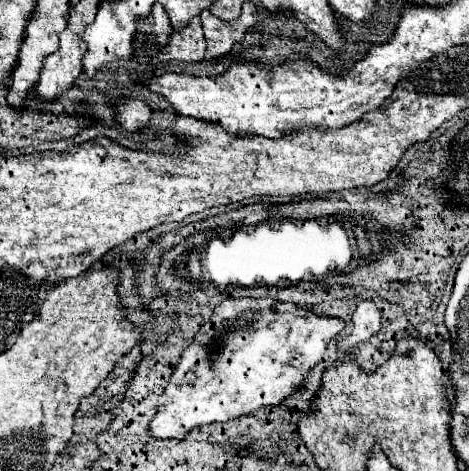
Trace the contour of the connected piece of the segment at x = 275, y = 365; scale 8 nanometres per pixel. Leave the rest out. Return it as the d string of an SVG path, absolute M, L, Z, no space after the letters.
M270 296L222 300L214 308L212 318L204 322L202 328L196 332L194 342L184 350L180 364L174 368L174 374L164 388L164 394L158 398L158 412L148 426L150 434L158 440L184 440L190 430L202 424L236 420L264 406L282 404L286 396L304 386L308 372L322 360L328 342L336 334L340 334L342 328L344 322L340 318L316 316L304 308L288 302L278 302Z

